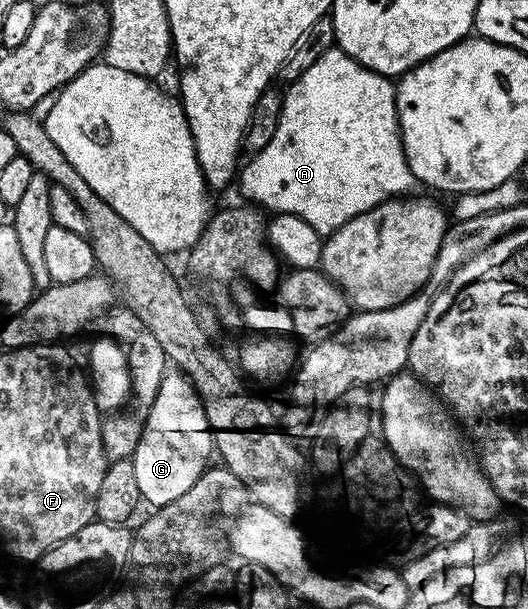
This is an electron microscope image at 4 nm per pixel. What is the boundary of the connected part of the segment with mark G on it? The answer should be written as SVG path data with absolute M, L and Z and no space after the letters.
M170 364L163 372L158 394L144 420L143 434L131 457L141 499L154 508L178 500L206 470L213 452L213 431L202 401L187 375Z

